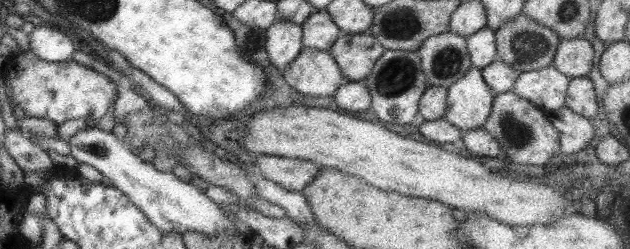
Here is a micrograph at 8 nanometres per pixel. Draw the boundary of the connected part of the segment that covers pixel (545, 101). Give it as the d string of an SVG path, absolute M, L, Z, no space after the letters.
M552 65L534 71L520 72L512 91L541 111L554 111L565 105L570 78Z

